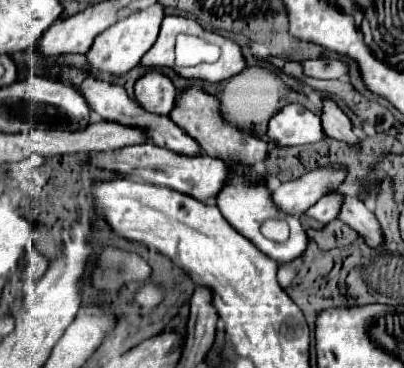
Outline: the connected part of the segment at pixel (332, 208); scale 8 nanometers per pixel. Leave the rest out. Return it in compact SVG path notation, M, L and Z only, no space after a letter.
M329 194L329 196L323 196L321 202L315 202L307 212L305 216L307 218L313 218L321 224L329 224L331 220L337 218L337 212L339 212L339 206L341 206L341 196L339 194Z

